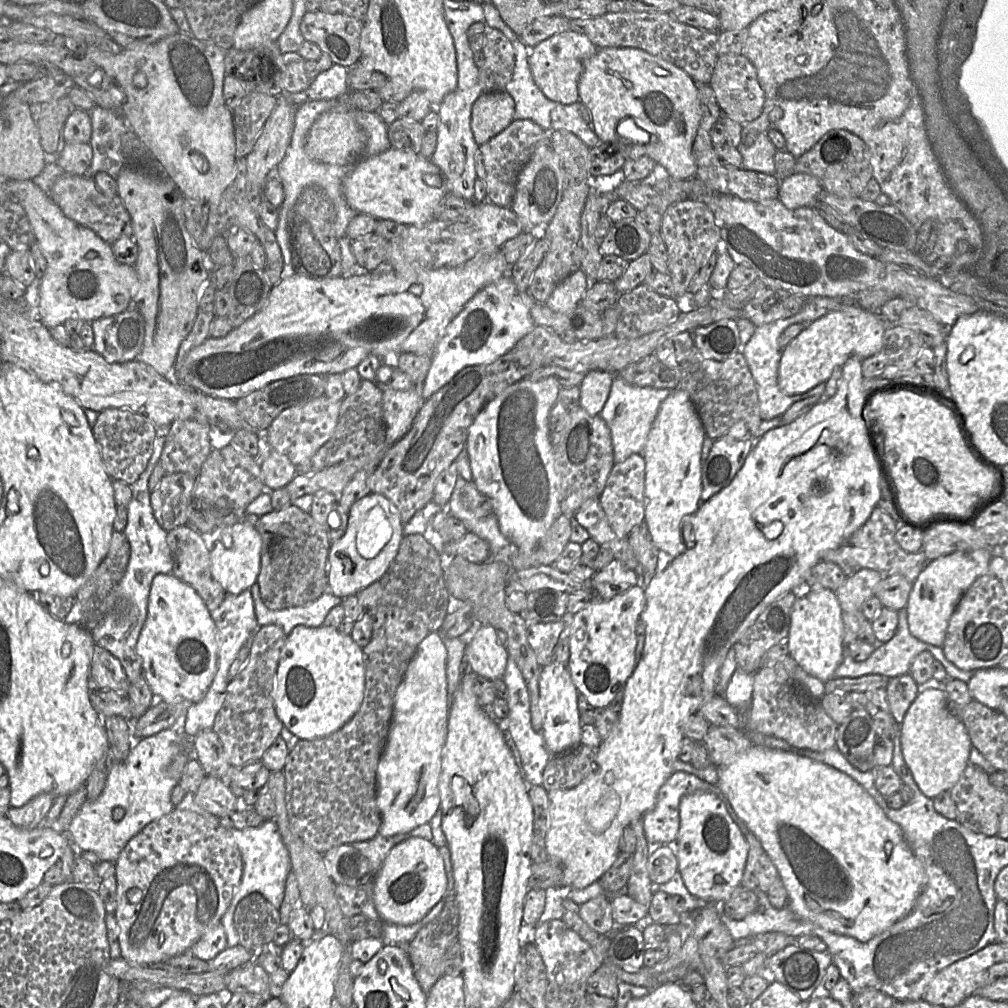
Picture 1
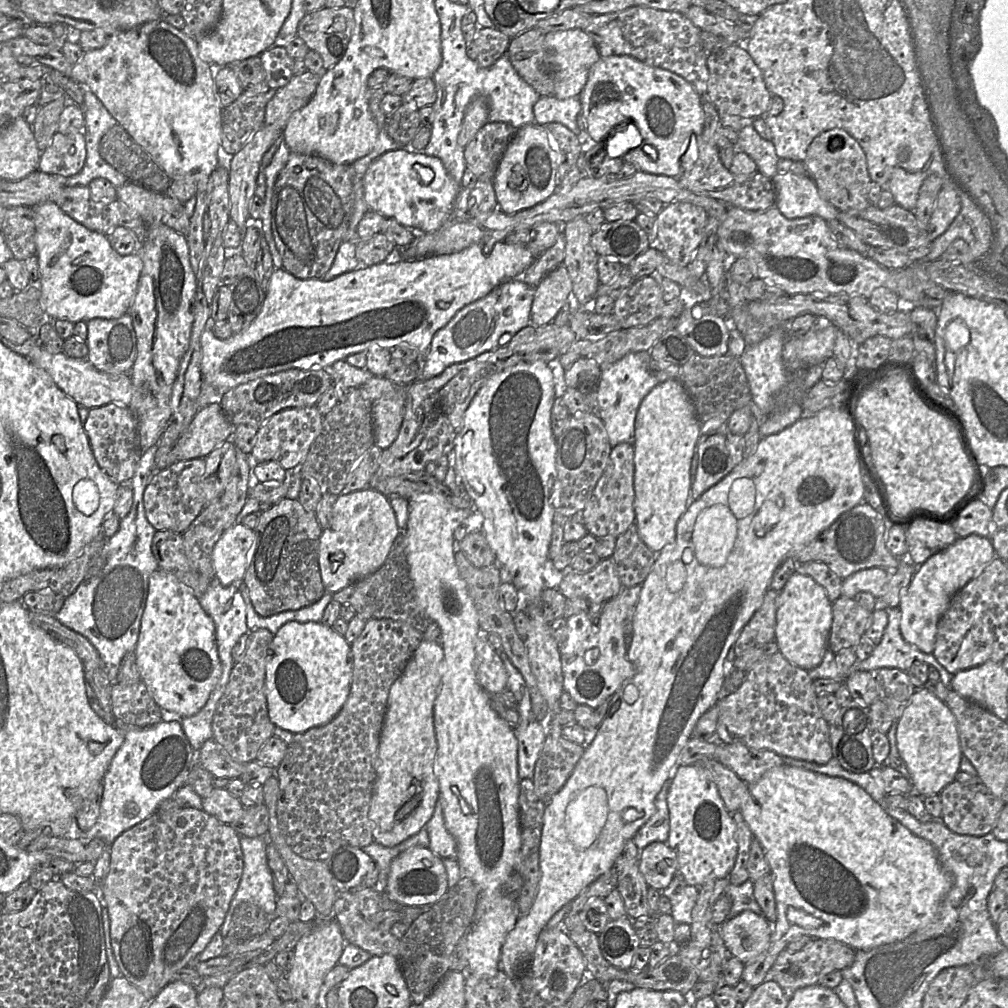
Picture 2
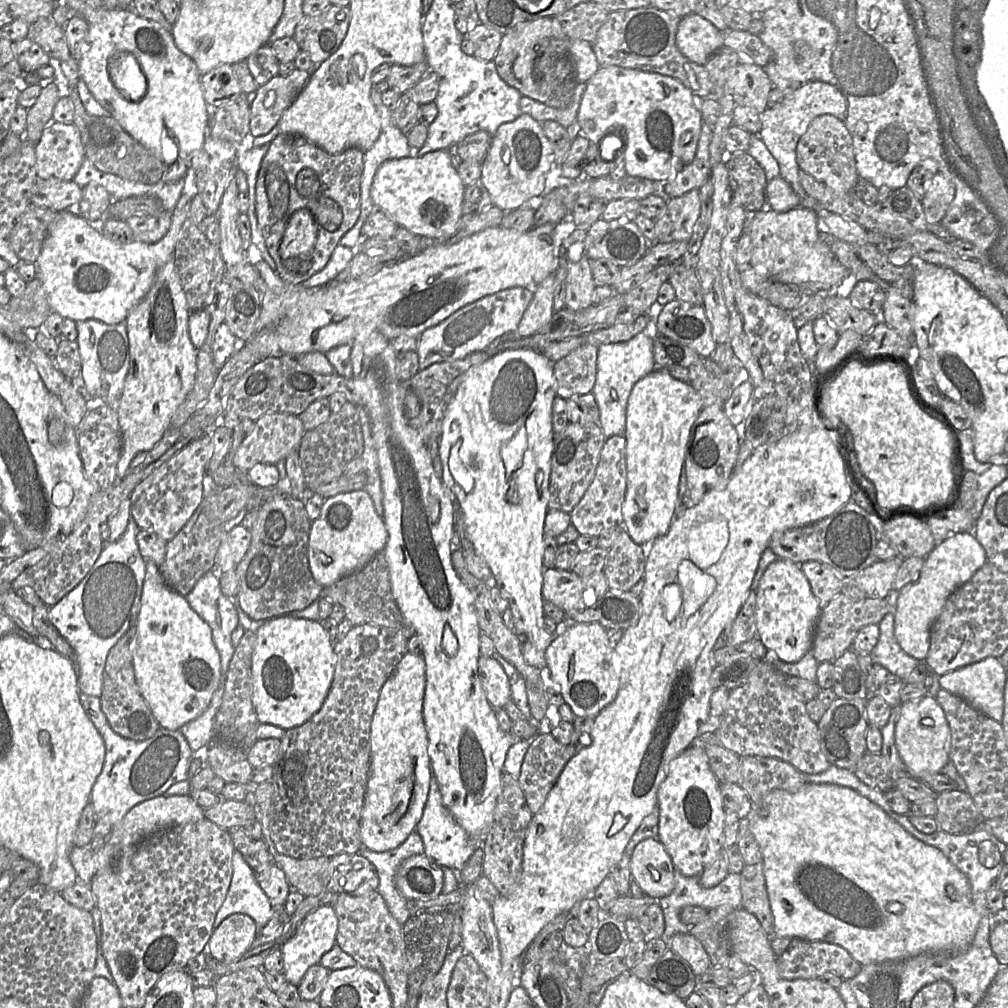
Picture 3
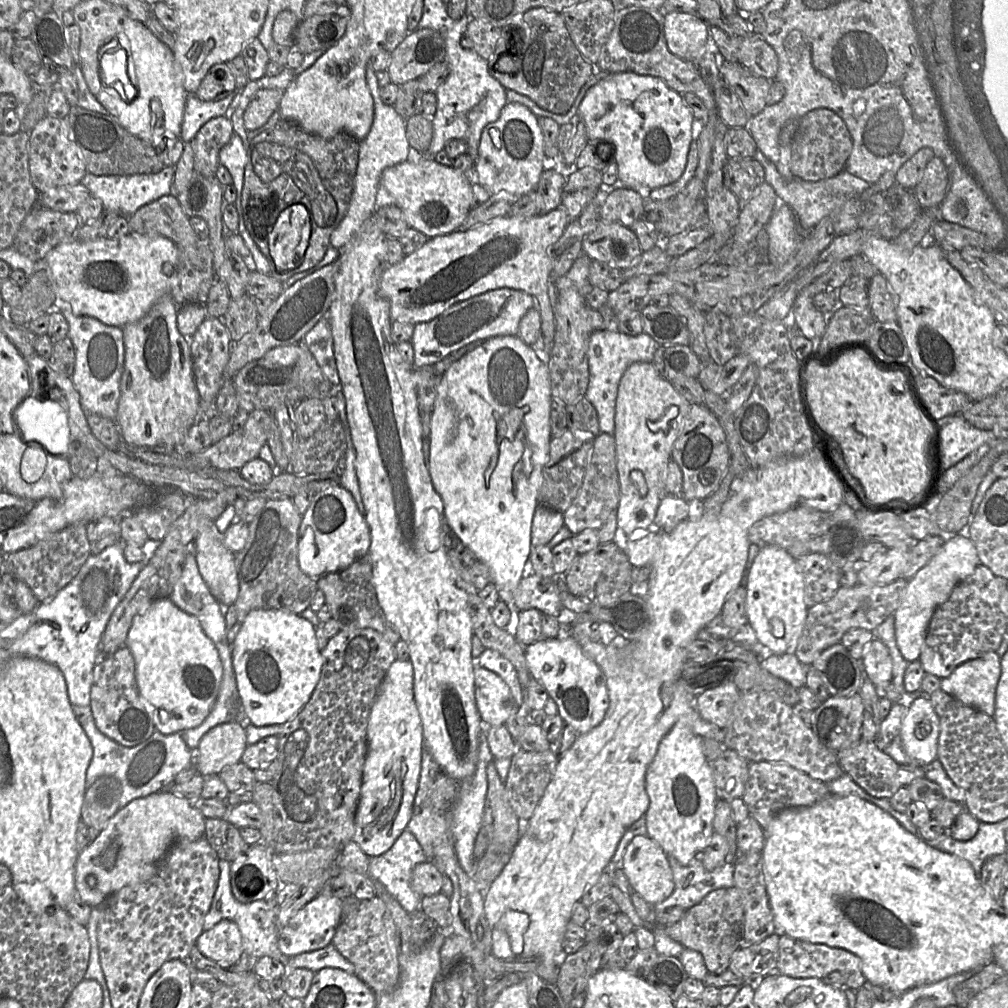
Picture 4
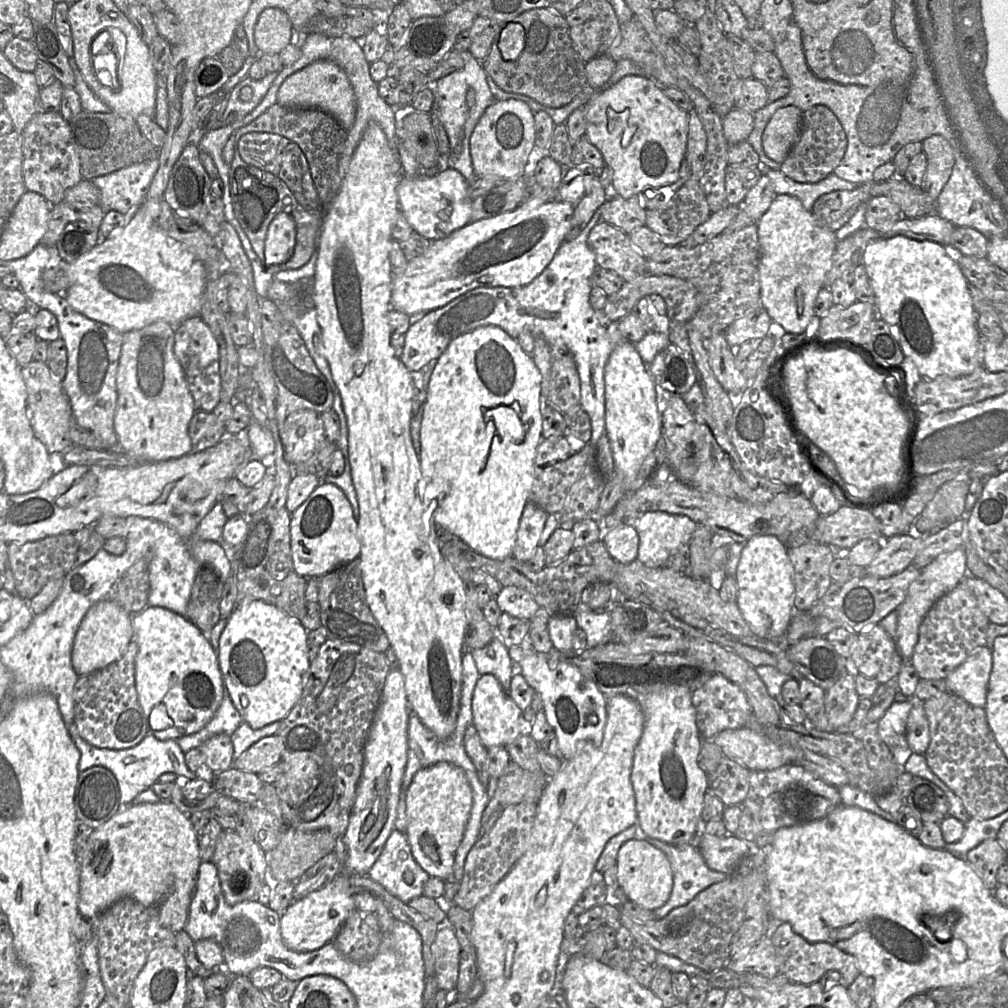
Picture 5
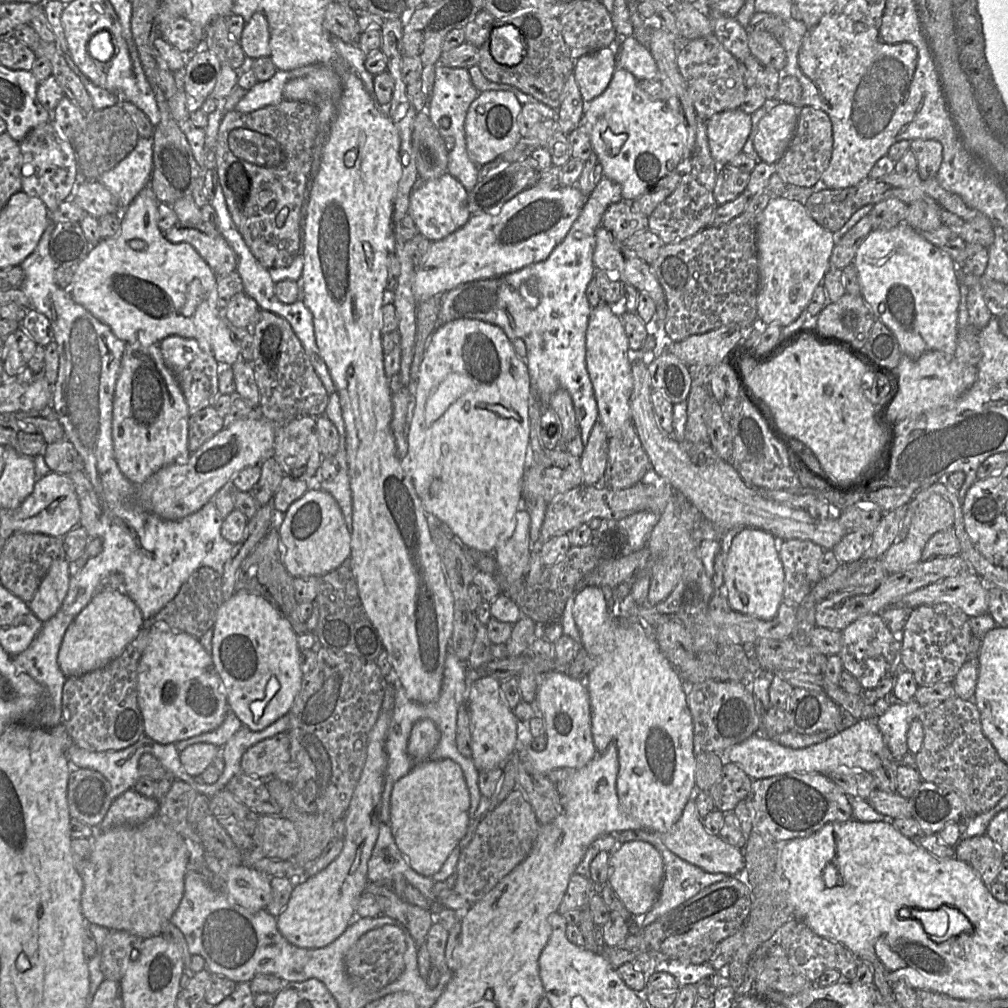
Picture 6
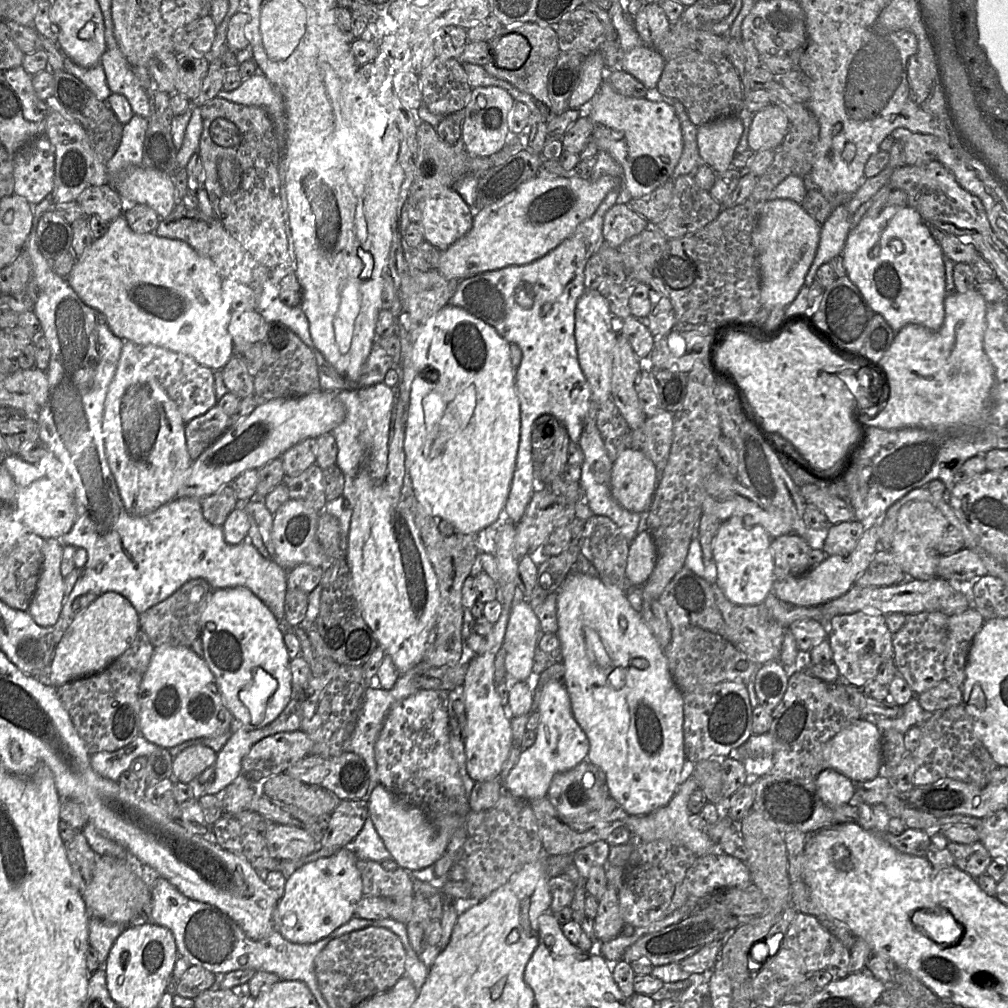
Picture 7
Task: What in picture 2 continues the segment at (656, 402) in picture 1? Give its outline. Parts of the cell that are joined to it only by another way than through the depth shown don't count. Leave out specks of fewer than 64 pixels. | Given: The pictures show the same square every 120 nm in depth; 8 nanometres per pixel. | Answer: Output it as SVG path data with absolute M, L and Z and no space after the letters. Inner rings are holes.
M650 351L629 353L620 360L601 368L595 385L594 411L602 419L611 447L627 442L632 444L635 434L635 418L644 397L659 383L650 373Z

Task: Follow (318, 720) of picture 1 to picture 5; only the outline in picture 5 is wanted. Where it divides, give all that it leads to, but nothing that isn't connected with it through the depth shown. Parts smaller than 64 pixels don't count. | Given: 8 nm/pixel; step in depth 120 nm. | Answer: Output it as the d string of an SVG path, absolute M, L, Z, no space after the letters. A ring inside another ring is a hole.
M244 600L236 605L227 618L220 636L217 657L224 679L225 693L231 698L243 721L260 729L283 720L300 699L311 661L307 655L308 630L298 618L261 600Z

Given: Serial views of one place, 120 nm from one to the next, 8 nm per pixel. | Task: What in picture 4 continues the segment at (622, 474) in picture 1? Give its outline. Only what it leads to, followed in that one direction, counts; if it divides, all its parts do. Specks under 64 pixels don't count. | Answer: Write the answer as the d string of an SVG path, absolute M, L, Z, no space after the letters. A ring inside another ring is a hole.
M599 433L593 439L593 450L581 488L570 507L563 513L564 526L573 536L586 529L599 530L610 513L617 510L619 499L620 485L615 438L612 434Z

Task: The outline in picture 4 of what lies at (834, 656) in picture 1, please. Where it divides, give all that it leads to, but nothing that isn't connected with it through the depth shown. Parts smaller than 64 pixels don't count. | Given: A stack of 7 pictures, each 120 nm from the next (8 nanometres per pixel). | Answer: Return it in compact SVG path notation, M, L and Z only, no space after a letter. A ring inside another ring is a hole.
M777 546L760 548L749 571L746 591L748 623L755 631L758 641L769 648L773 655L793 653L809 609L804 601L804 579L796 559Z

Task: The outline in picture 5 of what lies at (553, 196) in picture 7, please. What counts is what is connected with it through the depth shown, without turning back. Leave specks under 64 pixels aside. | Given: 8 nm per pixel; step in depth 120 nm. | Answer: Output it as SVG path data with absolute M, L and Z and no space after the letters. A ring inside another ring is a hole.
M549 201L546 203L526 203L522 202L515 210L497 215L493 218L482 219L476 222L470 222L466 226L452 232L444 239L432 240L429 247L419 257L408 261L405 270L393 277L391 307L414 316L419 313L427 313L432 310L441 308L457 298L458 296L479 287L522 287L530 284L537 278L545 268L550 264L558 251L565 237L571 229L572 218L574 215L575 205L565 201Z

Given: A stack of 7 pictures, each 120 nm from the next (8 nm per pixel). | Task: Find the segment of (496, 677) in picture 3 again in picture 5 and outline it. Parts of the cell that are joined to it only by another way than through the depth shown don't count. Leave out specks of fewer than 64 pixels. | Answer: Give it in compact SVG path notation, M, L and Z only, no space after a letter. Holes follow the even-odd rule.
M479 675L472 697L473 725L486 748L507 746L520 735L519 717L522 711L495 676Z

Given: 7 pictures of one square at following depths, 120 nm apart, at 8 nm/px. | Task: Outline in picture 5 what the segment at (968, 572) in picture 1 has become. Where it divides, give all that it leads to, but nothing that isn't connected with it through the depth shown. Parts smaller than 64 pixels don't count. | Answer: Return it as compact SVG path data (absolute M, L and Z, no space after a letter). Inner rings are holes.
M958 548L940 554L923 568L919 577L911 583L904 601L896 609L898 611L897 649L904 661L909 661L913 654L919 639L920 625L928 611L939 598L957 587L967 575L965 550L964 548Z

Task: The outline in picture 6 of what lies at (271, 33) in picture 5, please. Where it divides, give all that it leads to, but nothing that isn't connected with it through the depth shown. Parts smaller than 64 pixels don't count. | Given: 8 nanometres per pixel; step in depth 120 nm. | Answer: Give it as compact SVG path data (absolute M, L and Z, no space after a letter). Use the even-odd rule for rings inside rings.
M262 12L254 13L244 24L239 41L245 56L253 59L270 56L269 40L270 32L266 16Z

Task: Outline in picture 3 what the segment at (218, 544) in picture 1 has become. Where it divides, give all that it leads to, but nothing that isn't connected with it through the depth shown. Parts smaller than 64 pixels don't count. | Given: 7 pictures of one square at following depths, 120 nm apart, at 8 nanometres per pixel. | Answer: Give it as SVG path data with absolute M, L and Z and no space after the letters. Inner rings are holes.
M242 524L233 527L224 537L217 555L217 573L223 573L236 569L237 565L245 557L251 543L251 530Z

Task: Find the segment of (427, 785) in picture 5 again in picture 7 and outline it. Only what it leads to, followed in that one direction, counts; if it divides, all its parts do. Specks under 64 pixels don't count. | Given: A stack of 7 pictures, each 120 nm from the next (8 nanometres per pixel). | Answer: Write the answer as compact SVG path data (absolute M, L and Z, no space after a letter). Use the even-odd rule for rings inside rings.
M383 785L373 789L367 800L367 809L377 833L402 869L417 871L427 868L446 853L448 833L439 833L421 807L397 799Z

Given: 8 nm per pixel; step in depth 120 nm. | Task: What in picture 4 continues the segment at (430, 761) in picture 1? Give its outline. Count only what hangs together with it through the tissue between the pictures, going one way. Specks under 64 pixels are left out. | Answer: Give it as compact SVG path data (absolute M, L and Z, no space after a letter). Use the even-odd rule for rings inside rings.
M395 660L371 708L367 727L367 755L355 813L352 841L370 858L387 852L407 830L425 748L421 717L414 699L414 670L410 660Z

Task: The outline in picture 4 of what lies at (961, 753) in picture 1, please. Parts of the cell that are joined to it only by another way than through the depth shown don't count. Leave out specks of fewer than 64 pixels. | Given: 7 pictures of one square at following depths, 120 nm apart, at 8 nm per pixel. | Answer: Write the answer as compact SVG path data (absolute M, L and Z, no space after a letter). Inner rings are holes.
M921 692L906 693L912 699L901 724L901 742L910 760L926 766L937 759L939 717L929 699Z

